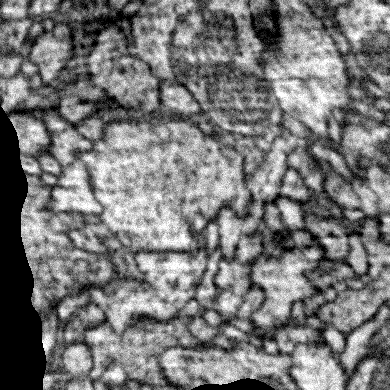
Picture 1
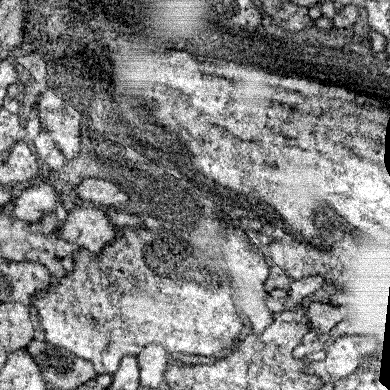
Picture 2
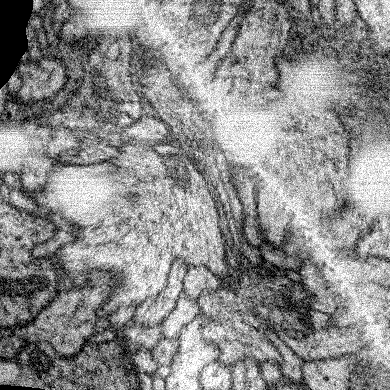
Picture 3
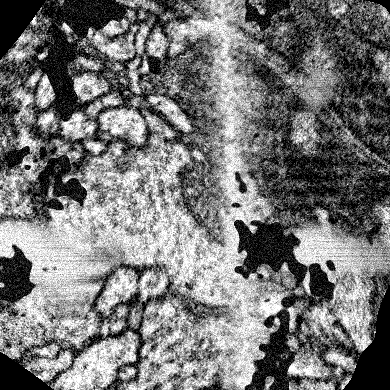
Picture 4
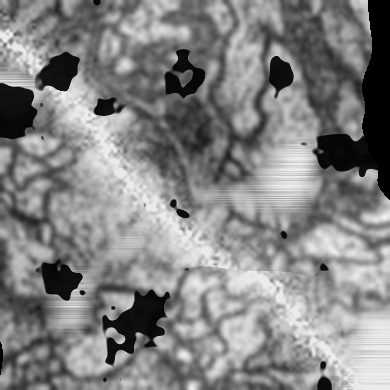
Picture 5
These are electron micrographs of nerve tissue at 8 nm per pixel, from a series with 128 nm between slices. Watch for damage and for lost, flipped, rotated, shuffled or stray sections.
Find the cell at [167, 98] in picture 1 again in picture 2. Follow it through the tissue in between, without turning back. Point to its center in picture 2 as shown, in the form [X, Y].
[96, 191]

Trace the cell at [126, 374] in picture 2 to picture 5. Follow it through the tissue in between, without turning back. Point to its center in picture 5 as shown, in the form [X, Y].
[217, 306]

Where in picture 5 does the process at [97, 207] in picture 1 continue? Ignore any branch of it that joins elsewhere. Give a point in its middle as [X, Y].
[29, 202]

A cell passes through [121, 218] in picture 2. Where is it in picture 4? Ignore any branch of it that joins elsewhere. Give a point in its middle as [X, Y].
[158, 124]

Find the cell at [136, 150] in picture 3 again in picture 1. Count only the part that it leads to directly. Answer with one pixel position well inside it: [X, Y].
[162, 186]

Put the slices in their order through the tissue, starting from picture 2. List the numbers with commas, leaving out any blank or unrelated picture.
2, 4, 3, 5, 1

